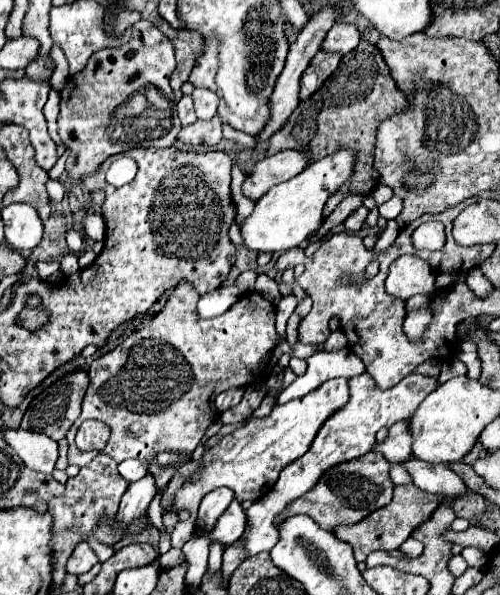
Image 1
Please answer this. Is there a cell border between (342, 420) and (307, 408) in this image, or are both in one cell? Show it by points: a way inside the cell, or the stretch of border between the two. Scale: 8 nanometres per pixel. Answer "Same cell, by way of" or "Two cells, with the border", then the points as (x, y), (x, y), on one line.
Two cells, with the border (314, 440), (319, 429), (325, 424), (325, 421), (328, 421), (329, 417), (332, 417), (339, 409), (345, 408), (345, 405), (348, 405), (350, 394)

